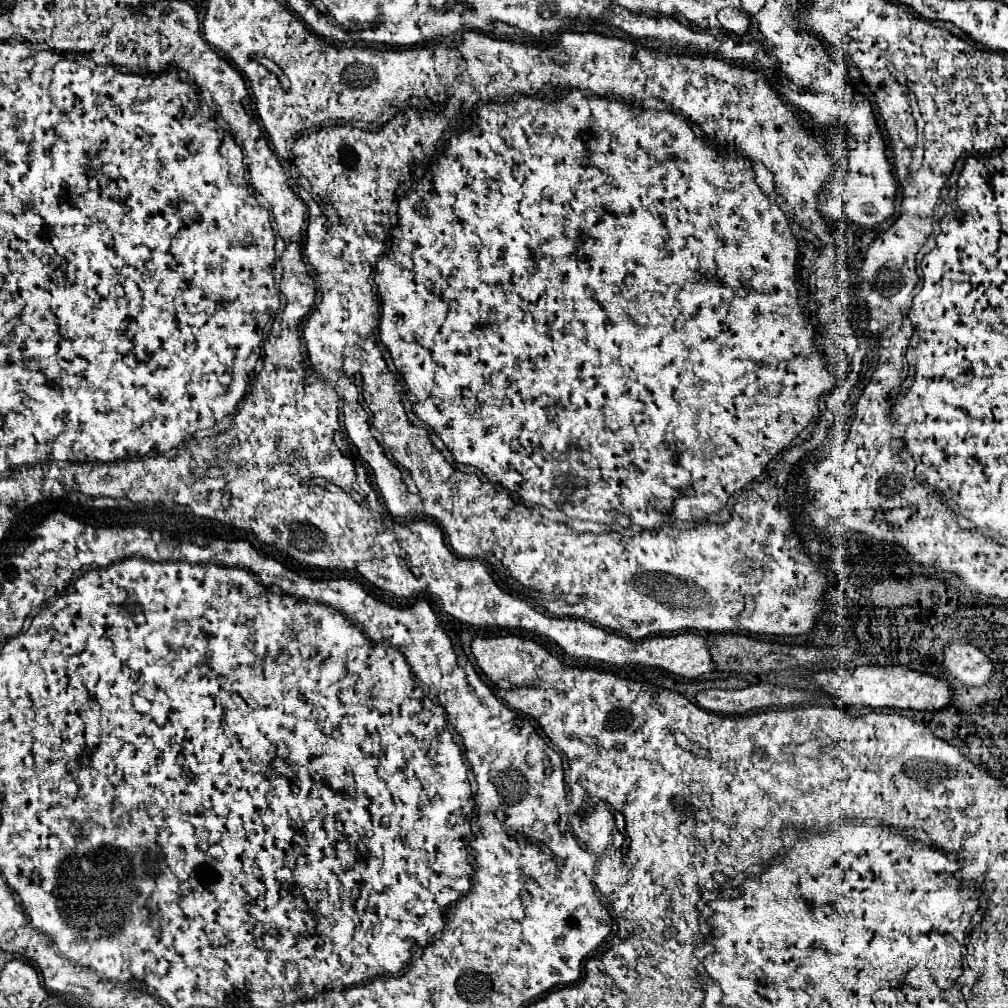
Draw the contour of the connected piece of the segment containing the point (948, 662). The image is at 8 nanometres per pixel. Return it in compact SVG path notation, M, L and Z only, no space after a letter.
M954 643L946 647L944 667L964 685L984 685L994 673L994 663L972 643Z

